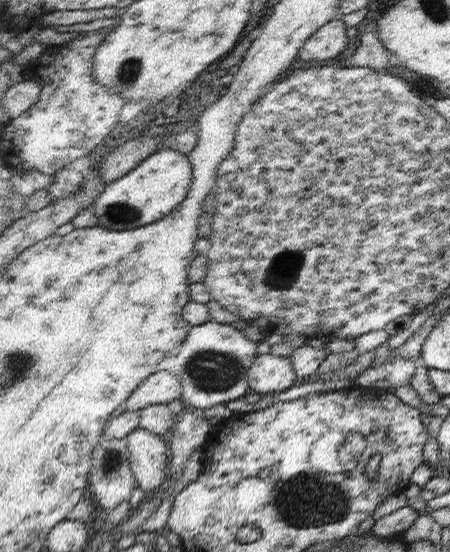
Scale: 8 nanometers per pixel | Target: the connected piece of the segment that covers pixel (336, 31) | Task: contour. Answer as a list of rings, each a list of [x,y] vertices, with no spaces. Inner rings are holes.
[[[343,16],[333,18],[309,38],[299,56],[305,62],[329,62],[333,58],[339,58],[349,48],[349,42],[353,42],[347,34],[349,27]]]

